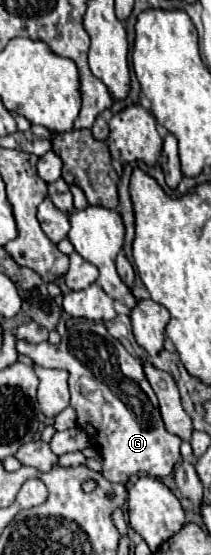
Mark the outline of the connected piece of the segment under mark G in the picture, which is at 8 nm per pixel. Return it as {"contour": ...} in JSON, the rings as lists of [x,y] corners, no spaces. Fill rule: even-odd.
{"contour":[[[78,321],[74,325],[64,329],[60,345],[50,345],[48,341],[38,345],[18,343],[18,353],[48,369],[70,369],[76,357],[76,379],[68,379],[70,403],[78,413],[78,425],[90,433],[98,445],[94,449],[104,457],[102,473],[108,481],[126,483],[128,477],[138,471],[152,477],[170,475],[180,461],[182,439],[164,429],[158,399],[144,377],[142,363],[106,331],[104,323]]]}

